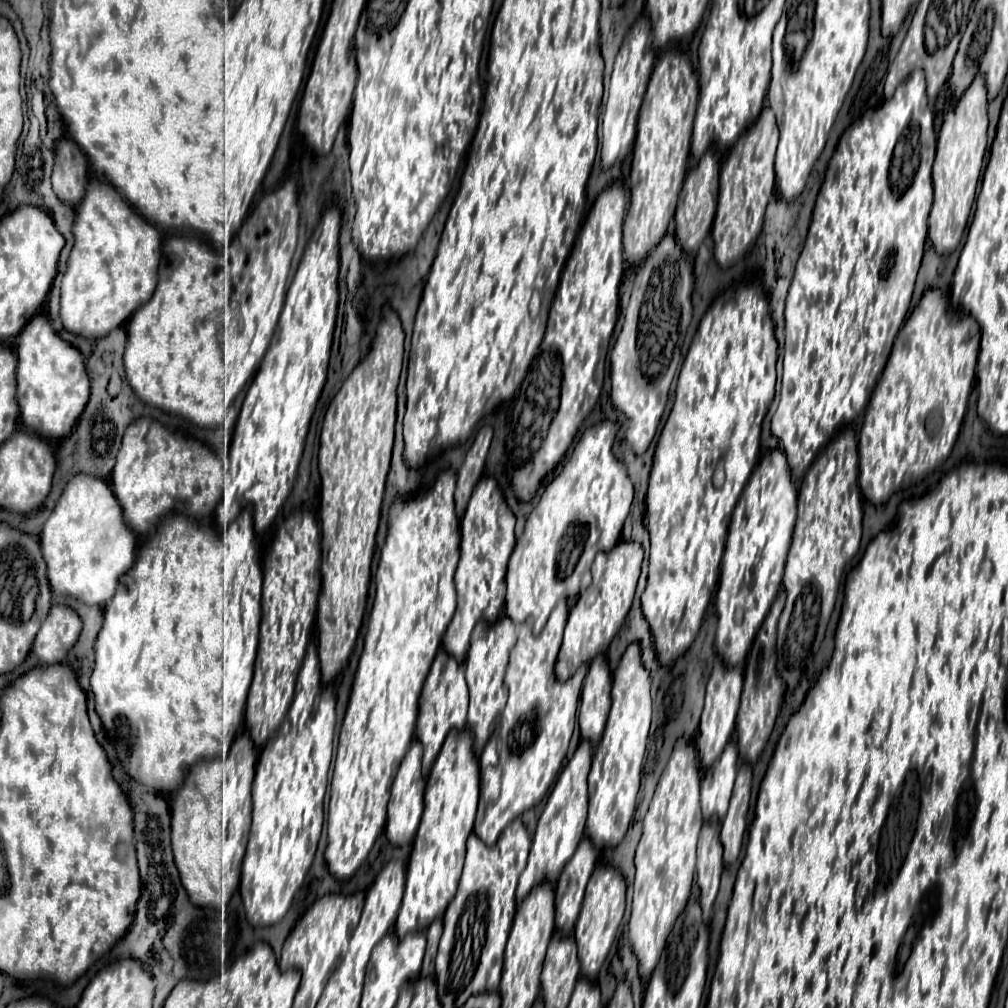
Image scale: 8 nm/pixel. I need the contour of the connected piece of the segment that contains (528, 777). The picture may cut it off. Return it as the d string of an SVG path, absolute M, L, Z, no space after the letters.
M558 601L542 633L538 637L522 637L520 629L518 641L510 653L510 665L506 673L506 685L510 691L508 703L502 711L498 729L492 733L480 757L482 769L488 765L496 765L502 769L502 785L496 803L488 807L482 817L482 823L480 819L476 819L474 823L474 833L486 845L494 845L494 841L498 841L502 829L506 829L510 821L514 821L524 811L536 807L542 801L562 765L562 759L566 757L576 723L578 697L586 675L586 665L580 665L578 673L574 673L574 677L564 683L560 683L554 675L554 665L560 651L566 619L566 601Z

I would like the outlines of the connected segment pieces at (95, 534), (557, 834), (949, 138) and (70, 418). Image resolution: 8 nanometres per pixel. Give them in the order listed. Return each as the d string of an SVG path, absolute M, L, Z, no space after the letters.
M72 477L54 513L44 523L40 545L48 565L48 581L56 595L78 597L86 605L106 605L114 595L118 577L134 563L136 535L122 521L122 507L108 481Z
M582 739L580 745L576 747L572 759L568 761L568 765L562 769L562 773L556 779L556 785L552 789L552 793L548 795L546 807L538 819L538 827L532 839L532 849L528 855L528 865L524 869L524 873L520 875L518 881L518 891L516 891L516 901L520 903L528 891L538 885L540 881L548 881L548 883L556 883L560 877L562 867L568 863L568 859L574 855L578 841L584 833L586 827L586 819L588 812L588 774L590 771L590 763L592 763L592 743Z
M978 73L970 83L970 87L958 99L954 99L950 109L946 109L942 119L936 159L932 167L934 205L930 211L930 229L928 229L928 237L940 255L952 253L958 247L976 197L976 185L986 155L986 129L988 129L986 103L988 103L986 81L982 81L982 75Z
M42 313L34 315L16 337L16 355L16 399L24 427L44 439L66 437L90 397L84 355L58 335L50 319Z

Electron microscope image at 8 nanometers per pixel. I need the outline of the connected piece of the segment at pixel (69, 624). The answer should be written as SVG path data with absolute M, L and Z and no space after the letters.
M54 603L48 617L38 631L32 651L44 663L60 663L66 659L68 649L76 643L82 629L82 621L74 609L62 603Z

